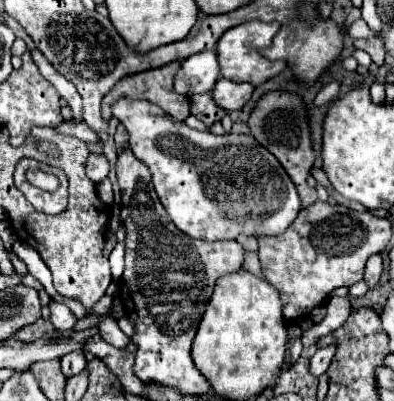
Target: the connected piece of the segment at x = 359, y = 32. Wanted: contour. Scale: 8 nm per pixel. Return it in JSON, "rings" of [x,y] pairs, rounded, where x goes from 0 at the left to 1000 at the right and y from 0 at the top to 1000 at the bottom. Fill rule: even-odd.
{"rings":[[[904,47],[893,62],[883,62],[883,87],[893,92],[893,97],[939,97],[939,92],[949,92],[949,82],[934,72],[934,62],[919,52],[919,47]]]}

